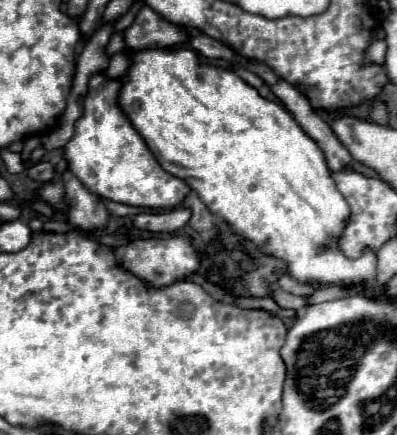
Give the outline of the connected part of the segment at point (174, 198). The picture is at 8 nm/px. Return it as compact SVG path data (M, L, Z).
M101 73L91 75L83 99L83 115L75 123L73 137L63 147L69 171L91 193L103 199L149 209L175 209L191 189L185 181L173 177L157 163L143 137L125 117L117 99L121 85L121 79L109 79Z

